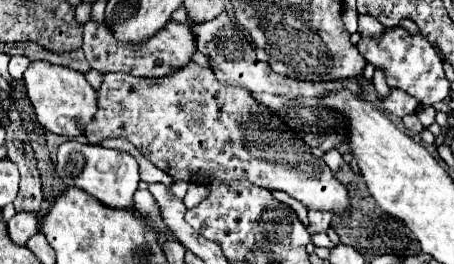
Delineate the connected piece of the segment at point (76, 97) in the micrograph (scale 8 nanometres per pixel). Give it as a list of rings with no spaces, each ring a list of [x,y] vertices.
[[[36,60],[24,72],[24,86],[26,86],[26,94],[34,106],[38,122],[54,134],[64,134],[70,138],[82,136],[86,124],[94,118],[94,114],[98,110],[96,90],[88,84],[84,74],[80,74],[72,68],[66,68],[66,66],[54,66],[50,62]]]

